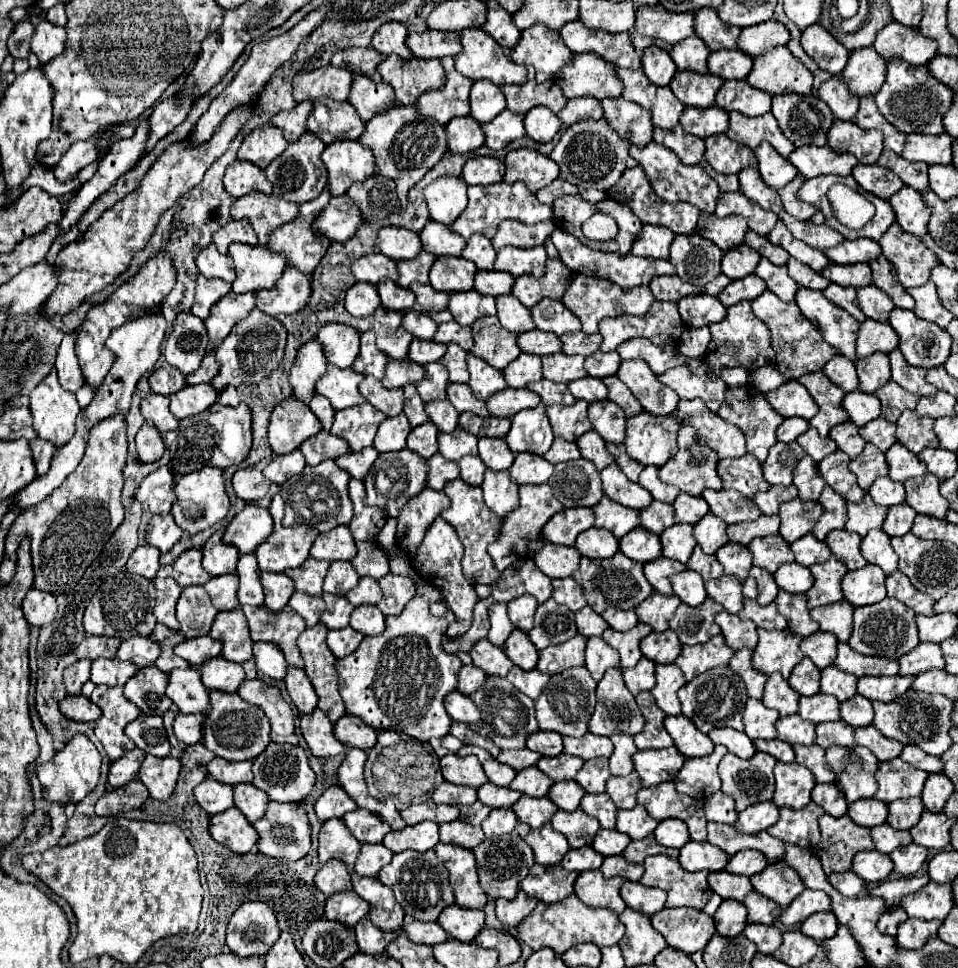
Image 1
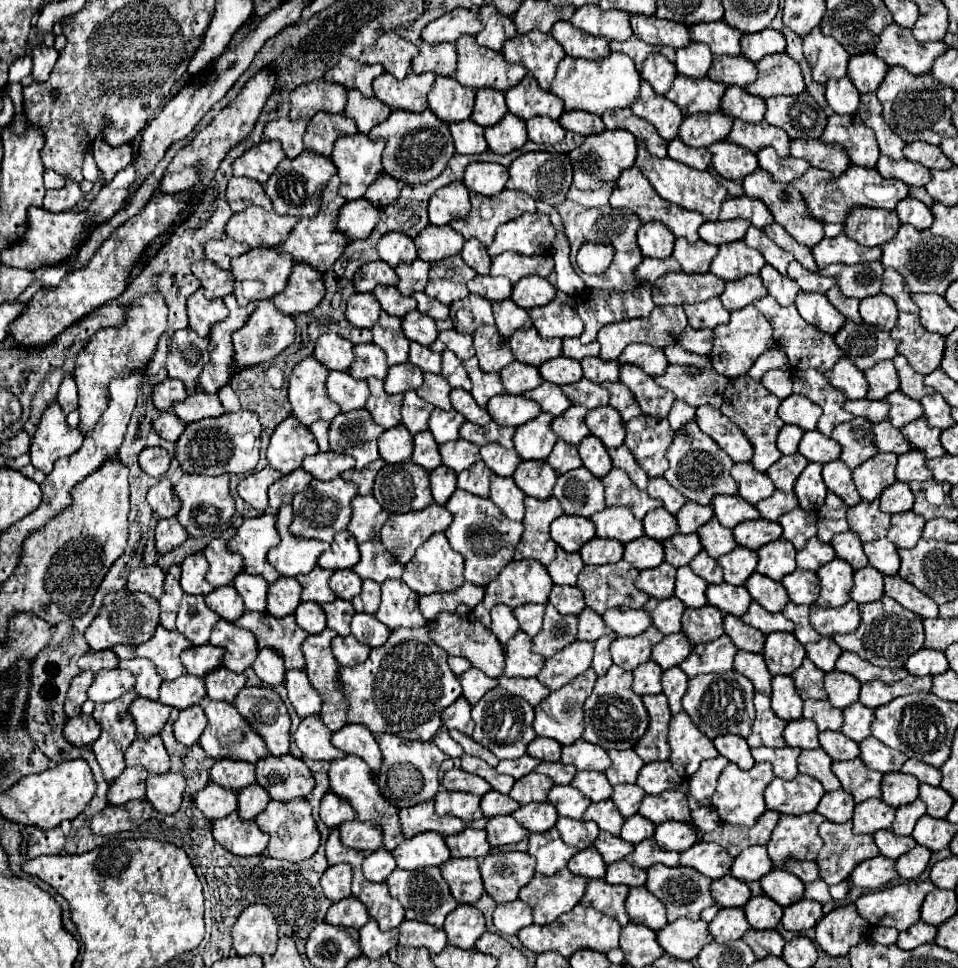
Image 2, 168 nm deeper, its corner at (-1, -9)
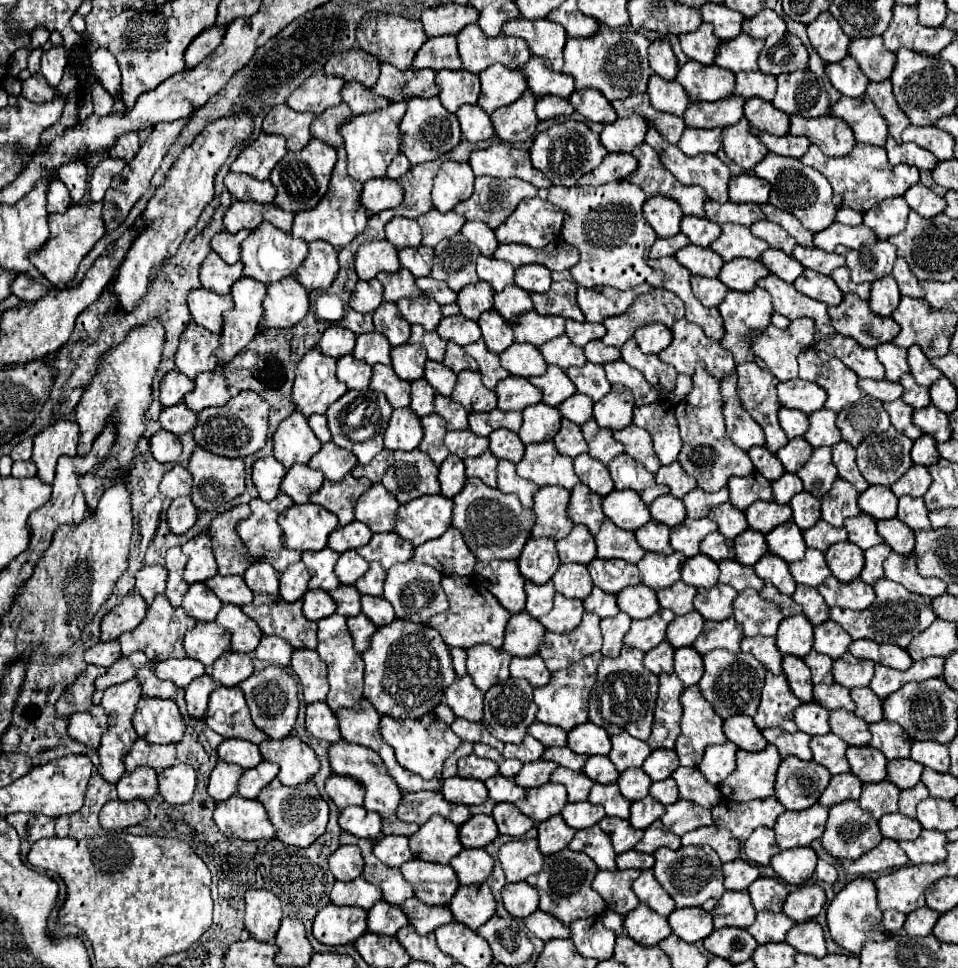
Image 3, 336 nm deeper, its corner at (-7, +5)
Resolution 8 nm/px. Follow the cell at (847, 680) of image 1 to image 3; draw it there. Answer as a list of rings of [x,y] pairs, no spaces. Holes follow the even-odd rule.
[[[846,652],[834,662],[834,680],[846,688],[868,686],[874,676],[874,664],[870,660],[860,660]]]

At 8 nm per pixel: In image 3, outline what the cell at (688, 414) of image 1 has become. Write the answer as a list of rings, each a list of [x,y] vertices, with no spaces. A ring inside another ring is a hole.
[[[736,374],[722,382],[722,396],[724,396],[724,420],[726,430],[732,442],[744,450],[752,446],[764,446],[764,432],[752,420],[752,416],[742,408],[740,398],[736,394]]]

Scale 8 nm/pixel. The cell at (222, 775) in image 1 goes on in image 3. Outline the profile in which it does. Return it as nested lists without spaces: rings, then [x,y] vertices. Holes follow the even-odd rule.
[[[224,740],[218,746],[218,756],[224,762],[242,766],[244,770],[262,762],[262,754],[260,754],[258,746],[252,742],[244,742],[244,740]]]

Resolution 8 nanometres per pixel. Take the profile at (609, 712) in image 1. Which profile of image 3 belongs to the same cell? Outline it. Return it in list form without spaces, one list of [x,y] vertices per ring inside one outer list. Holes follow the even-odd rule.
[[[624,646],[618,658],[602,658],[598,666],[596,684],[590,692],[590,722],[604,726],[608,734],[628,732],[634,738],[648,740],[650,728],[654,722],[654,708],[658,698],[658,676],[644,668],[644,652]]]

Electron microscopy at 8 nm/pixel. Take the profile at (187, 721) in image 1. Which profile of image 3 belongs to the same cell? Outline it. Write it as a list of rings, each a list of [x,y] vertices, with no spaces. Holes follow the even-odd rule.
[[[204,674],[204,676],[190,682],[190,686],[186,688],[186,706],[188,706],[188,714],[192,718],[202,718],[206,714],[208,696],[218,686],[220,684],[210,674]]]

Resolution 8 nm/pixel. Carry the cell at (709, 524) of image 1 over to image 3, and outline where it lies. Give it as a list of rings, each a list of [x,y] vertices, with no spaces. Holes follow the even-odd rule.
[[[730,502],[712,508],[708,518],[712,518],[718,524],[718,532],[728,540],[734,540],[738,534],[742,534],[748,528],[744,512],[734,508]]]

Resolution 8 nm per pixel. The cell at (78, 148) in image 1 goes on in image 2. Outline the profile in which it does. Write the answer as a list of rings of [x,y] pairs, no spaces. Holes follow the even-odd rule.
[[[66,178],[64,188],[60,188],[60,190],[48,190],[46,192],[44,208],[48,208],[50,212],[66,212],[66,210],[74,208],[80,198],[82,198],[80,182],[74,182],[70,178]]]

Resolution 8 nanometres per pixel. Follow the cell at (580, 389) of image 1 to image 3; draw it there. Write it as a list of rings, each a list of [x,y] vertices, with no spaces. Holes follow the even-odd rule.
[[[586,362],[580,368],[568,368],[566,374],[574,382],[576,390],[584,396],[590,396],[594,402],[600,400],[602,396],[606,396],[612,388],[606,374],[604,374],[604,368],[600,364]]]

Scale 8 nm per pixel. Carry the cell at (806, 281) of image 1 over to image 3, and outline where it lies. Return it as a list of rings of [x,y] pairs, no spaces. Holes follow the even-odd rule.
[[[794,246],[792,256],[810,270],[822,272],[822,274],[830,274],[834,268],[844,266],[846,260],[844,256],[836,254],[836,252],[824,252],[820,248],[804,248],[804,246]]]

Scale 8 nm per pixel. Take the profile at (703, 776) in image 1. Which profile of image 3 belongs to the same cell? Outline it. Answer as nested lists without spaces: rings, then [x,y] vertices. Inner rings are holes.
[[[726,742],[722,746],[708,746],[702,762],[698,764],[698,770],[706,776],[708,782],[718,786],[728,774],[734,772],[736,750],[738,750],[738,746],[732,742]]]

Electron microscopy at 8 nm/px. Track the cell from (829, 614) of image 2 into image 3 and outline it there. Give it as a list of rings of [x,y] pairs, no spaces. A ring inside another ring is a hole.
[[[834,576],[822,582],[818,592],[824,596],[830,608],[850,608],[850,610],[864,610],[874,602],[874,590],[870,584],[864,584],[860,578],[852,582],[840,582]]]

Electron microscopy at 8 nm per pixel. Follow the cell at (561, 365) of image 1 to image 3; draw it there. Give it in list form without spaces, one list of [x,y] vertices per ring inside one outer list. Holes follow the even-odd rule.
[[[558,336],[558,338],[542,344],[540,352],[542,352],[546,364],[554,364],[554,366],[558,366],[562,370],[586,364],[584,350],[580,346],[574,346],[568,340],[568,336]]]

